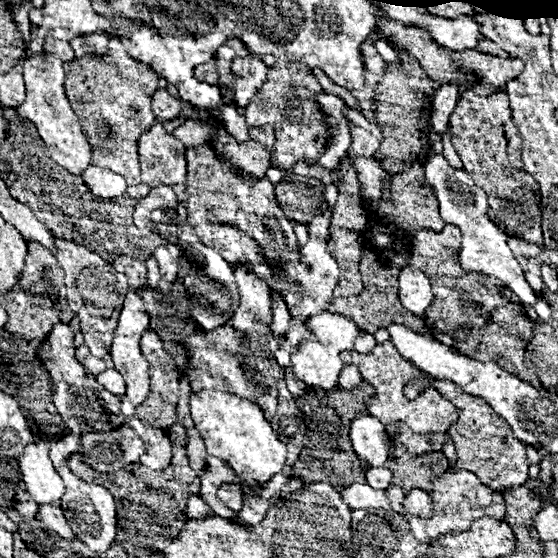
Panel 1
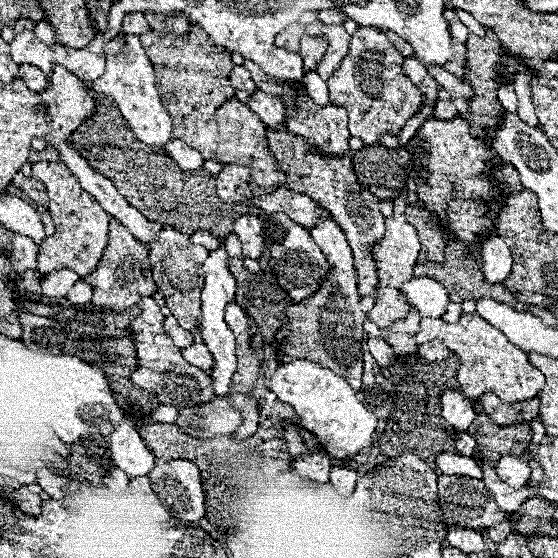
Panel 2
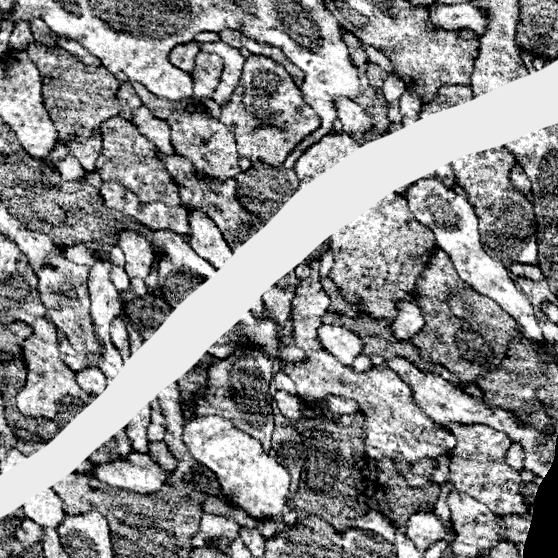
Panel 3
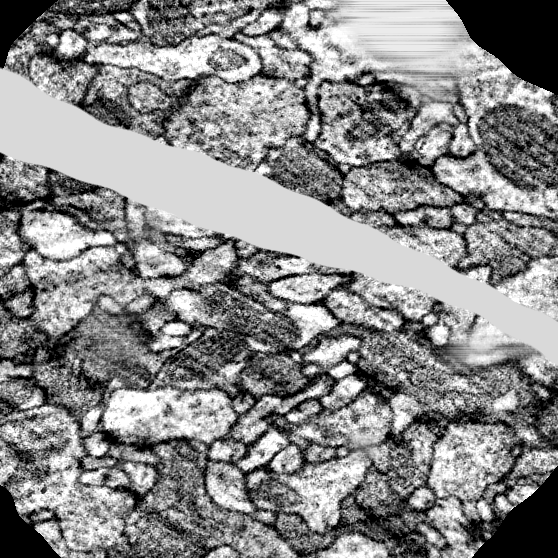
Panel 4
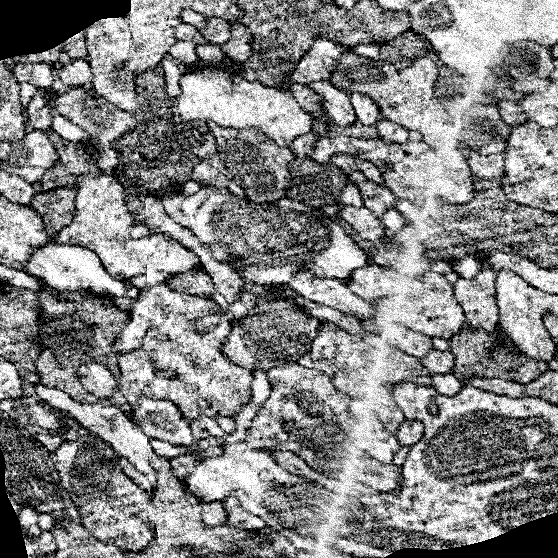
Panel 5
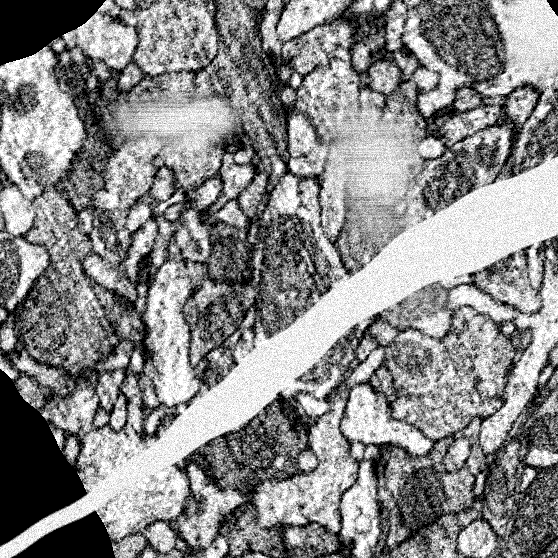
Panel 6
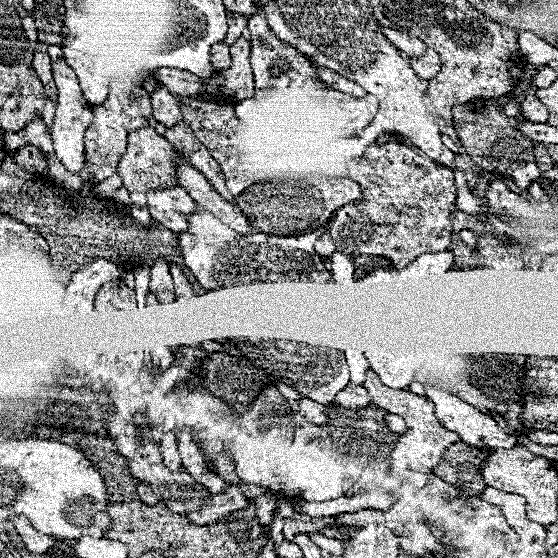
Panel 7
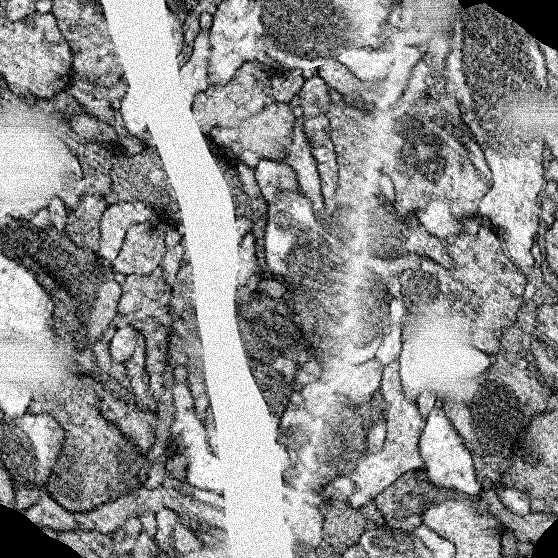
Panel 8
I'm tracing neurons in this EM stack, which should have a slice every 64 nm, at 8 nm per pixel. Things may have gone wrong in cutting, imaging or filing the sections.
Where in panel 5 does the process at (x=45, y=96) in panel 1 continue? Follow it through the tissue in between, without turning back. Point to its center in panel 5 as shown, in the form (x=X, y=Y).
(x=521, y=307)

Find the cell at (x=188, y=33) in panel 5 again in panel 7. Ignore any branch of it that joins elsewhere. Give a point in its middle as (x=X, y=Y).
(x=312, y=553)

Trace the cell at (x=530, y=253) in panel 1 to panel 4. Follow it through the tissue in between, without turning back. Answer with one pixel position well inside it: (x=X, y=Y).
(x=124, y=18)

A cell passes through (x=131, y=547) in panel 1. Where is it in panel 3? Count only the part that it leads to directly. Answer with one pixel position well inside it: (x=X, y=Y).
(x=151, y=534)

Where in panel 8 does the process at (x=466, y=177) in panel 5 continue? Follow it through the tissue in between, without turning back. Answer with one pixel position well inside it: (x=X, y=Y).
(x=114, y=224)

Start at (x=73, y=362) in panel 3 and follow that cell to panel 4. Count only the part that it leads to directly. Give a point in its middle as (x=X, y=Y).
(x=313, y=453)

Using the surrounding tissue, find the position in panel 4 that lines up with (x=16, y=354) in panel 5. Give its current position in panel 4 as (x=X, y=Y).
(x=63, y=78)

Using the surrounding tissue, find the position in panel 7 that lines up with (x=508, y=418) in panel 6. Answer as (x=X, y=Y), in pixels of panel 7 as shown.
(x=466, y=184)

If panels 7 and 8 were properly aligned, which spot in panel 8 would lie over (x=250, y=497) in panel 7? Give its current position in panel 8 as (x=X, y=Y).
(x=152, y=433)

